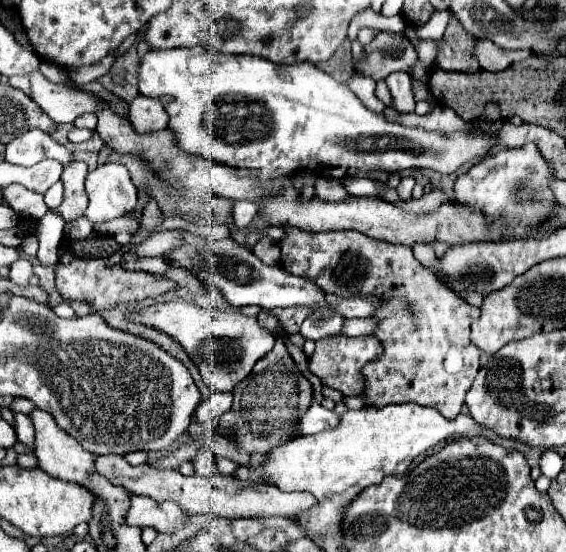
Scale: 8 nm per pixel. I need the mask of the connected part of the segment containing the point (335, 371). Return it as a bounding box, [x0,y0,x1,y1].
[308,335,382,395]

